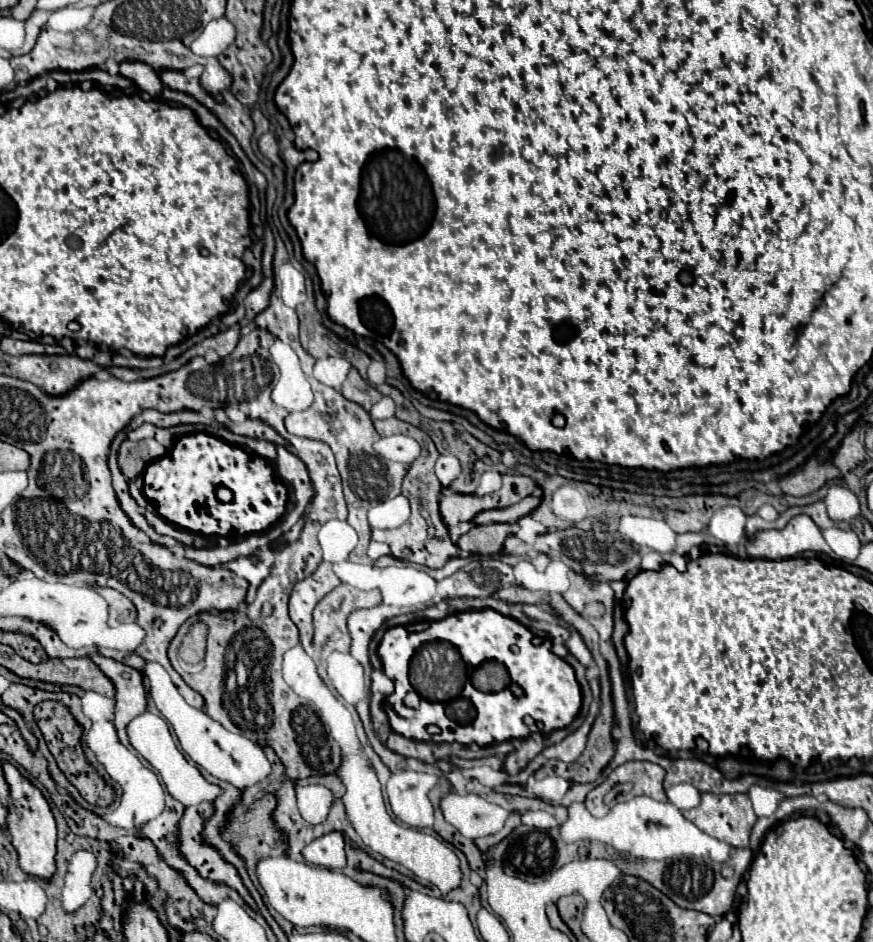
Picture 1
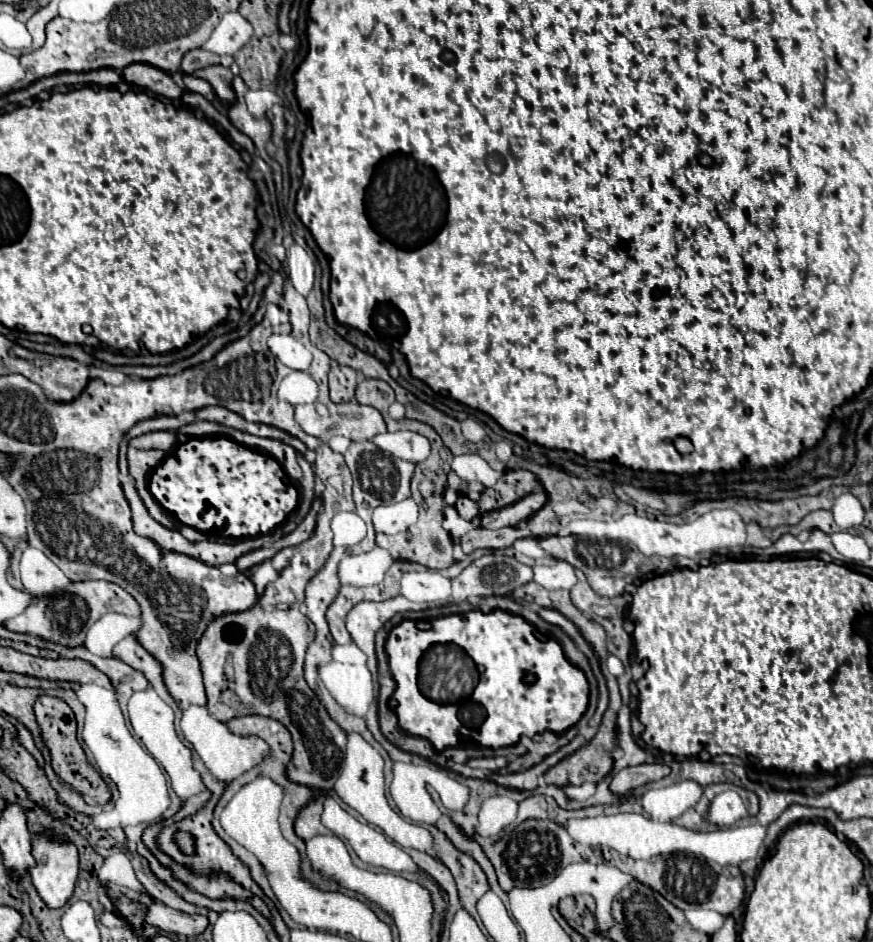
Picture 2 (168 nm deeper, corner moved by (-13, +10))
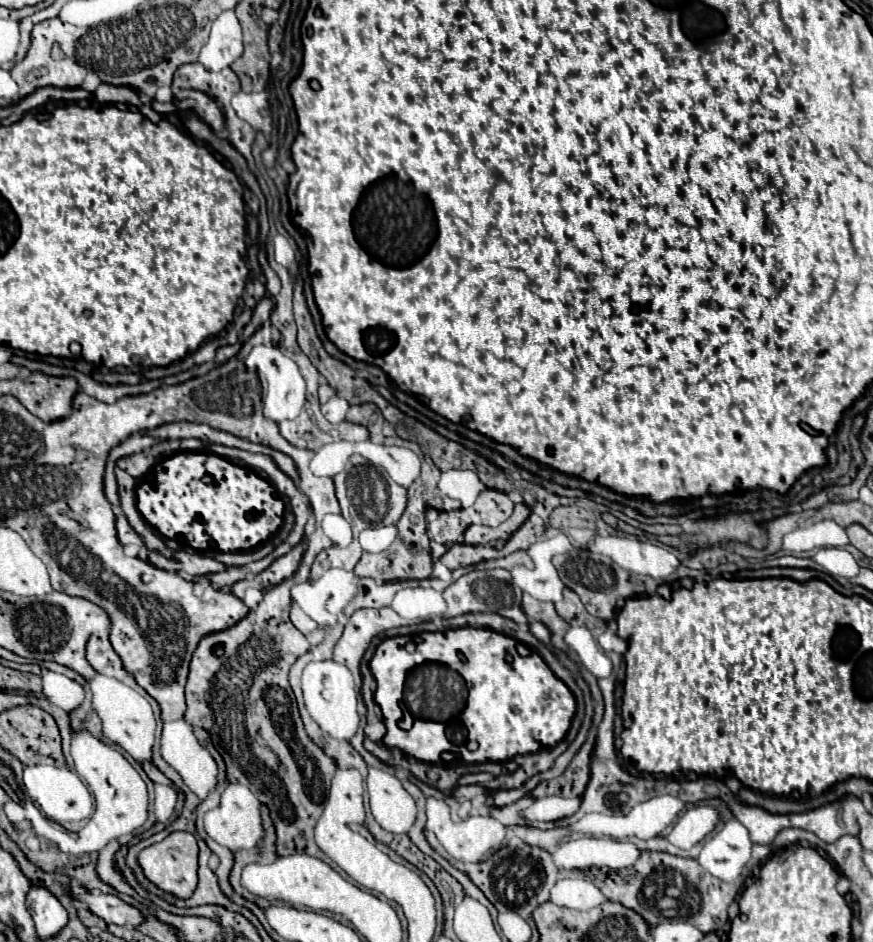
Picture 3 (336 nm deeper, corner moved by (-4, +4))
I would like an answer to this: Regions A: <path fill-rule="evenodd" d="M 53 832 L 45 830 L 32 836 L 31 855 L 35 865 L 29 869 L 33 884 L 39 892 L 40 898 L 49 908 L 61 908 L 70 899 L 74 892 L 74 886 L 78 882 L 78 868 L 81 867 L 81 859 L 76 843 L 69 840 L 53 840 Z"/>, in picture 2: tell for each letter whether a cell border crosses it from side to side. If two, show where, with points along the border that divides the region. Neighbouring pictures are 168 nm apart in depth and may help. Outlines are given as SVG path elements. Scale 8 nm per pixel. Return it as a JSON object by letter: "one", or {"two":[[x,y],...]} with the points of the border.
{"A":"one"}

